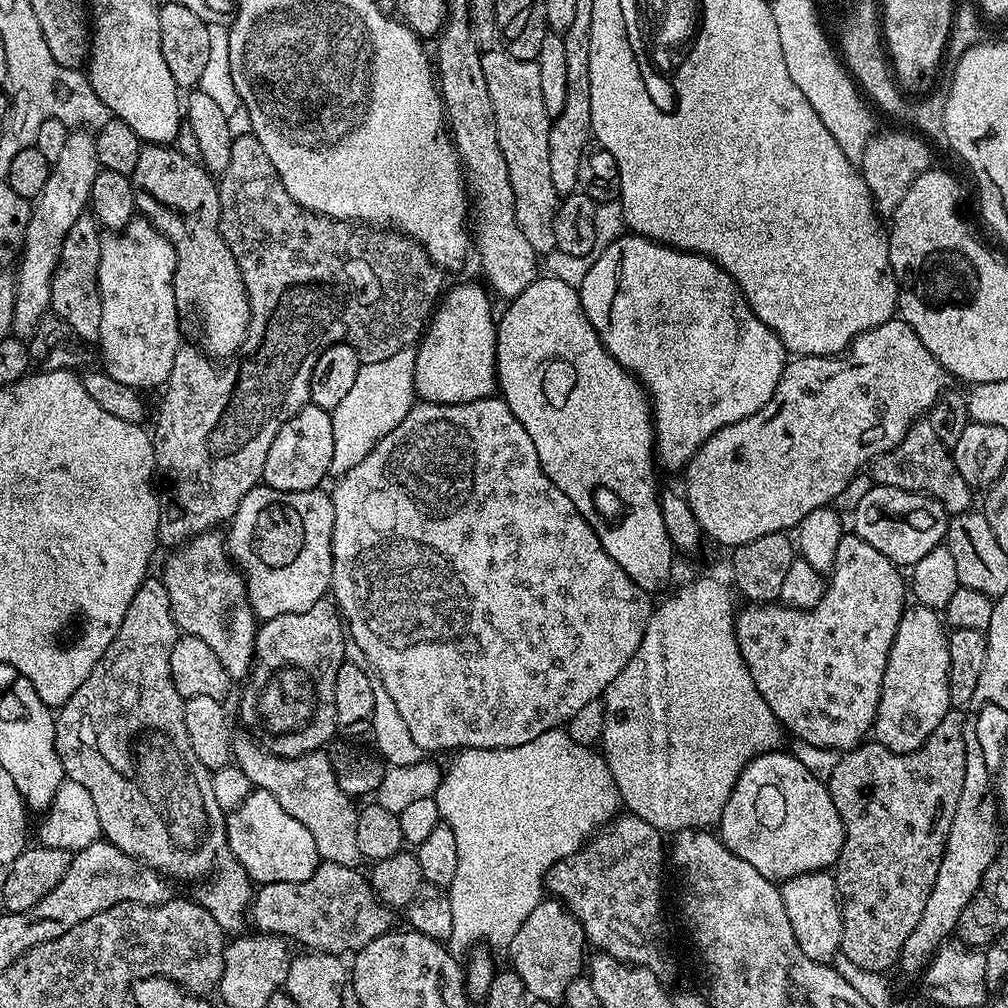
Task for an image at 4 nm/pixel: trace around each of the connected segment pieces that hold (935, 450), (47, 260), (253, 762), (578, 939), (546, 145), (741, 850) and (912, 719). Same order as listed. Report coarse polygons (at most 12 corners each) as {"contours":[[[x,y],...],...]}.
{"contours":[[[926,422],[872,461],[876,484],[920,492],[948,514],[974,489]],[[69,131],[32,204],[14,272],[11,335],[52,307],[52,275],[102,170],[95,135]],[[232,737],[236,767],[310,830],[321,861],[361,863],[358,808],[327,751]],[[545,898],[506,945],[532,1000],[563,1001],[584,931]],[[482,55],[514,214],[556,250],[552,120],[535,60]],[[791,752],[756,756],[718,835],[783,882],[828,870],[844,823]],[[905,607],[875,739],[922,747],[950,711],[941,613]]]}

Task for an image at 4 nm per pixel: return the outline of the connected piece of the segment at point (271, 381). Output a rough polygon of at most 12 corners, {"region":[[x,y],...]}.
{"region":[[253,135],[219,173],[250,302],[181,343],[151,433],[159,543],[231,521],[320,354],[411,348],[417,240],[308,212]]}

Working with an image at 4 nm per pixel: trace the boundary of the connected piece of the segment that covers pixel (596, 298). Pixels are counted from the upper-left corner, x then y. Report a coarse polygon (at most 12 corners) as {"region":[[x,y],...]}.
{"region":[[623,234],[578,291],[687,469],[790,359],[721,264]]}

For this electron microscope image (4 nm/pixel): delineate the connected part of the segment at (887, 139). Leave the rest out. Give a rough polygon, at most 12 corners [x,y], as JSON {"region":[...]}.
{"region":[[877,131],[858,162],[881,214],[934,164],[919,135]]}

